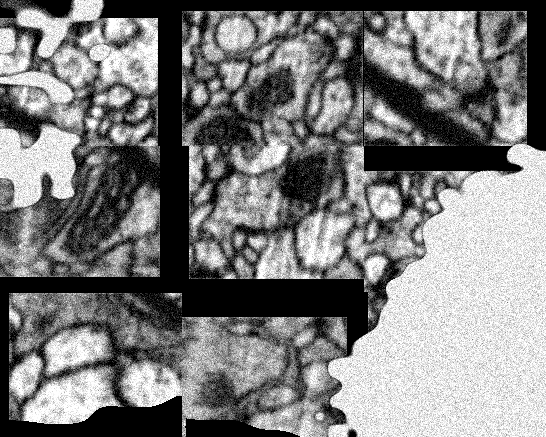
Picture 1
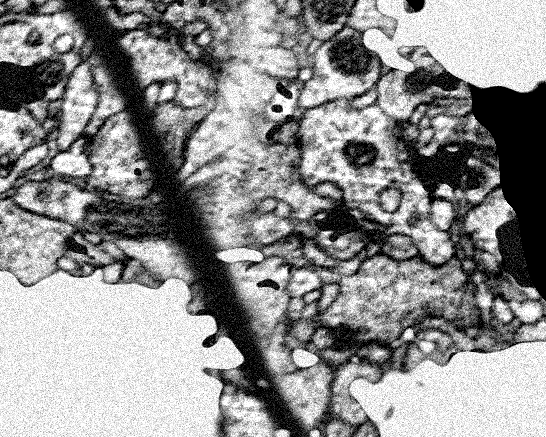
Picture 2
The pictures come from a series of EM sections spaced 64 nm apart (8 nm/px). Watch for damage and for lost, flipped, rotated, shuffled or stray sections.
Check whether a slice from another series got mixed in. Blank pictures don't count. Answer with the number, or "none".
none

